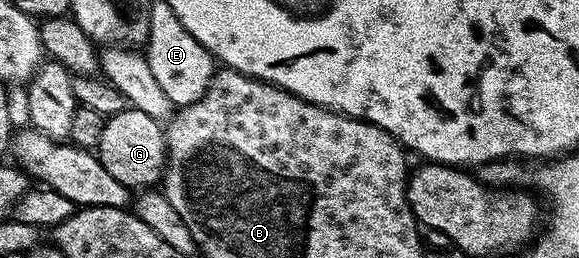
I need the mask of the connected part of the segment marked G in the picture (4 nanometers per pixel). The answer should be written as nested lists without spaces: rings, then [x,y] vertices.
[[[131,106],[104,121],[102,138],[98,147],[102,166],[118,182],[130,190],[148,190],[161,183],[164,169],[168,163],[168,142],[161,121],[142,114],[142,110]]]

